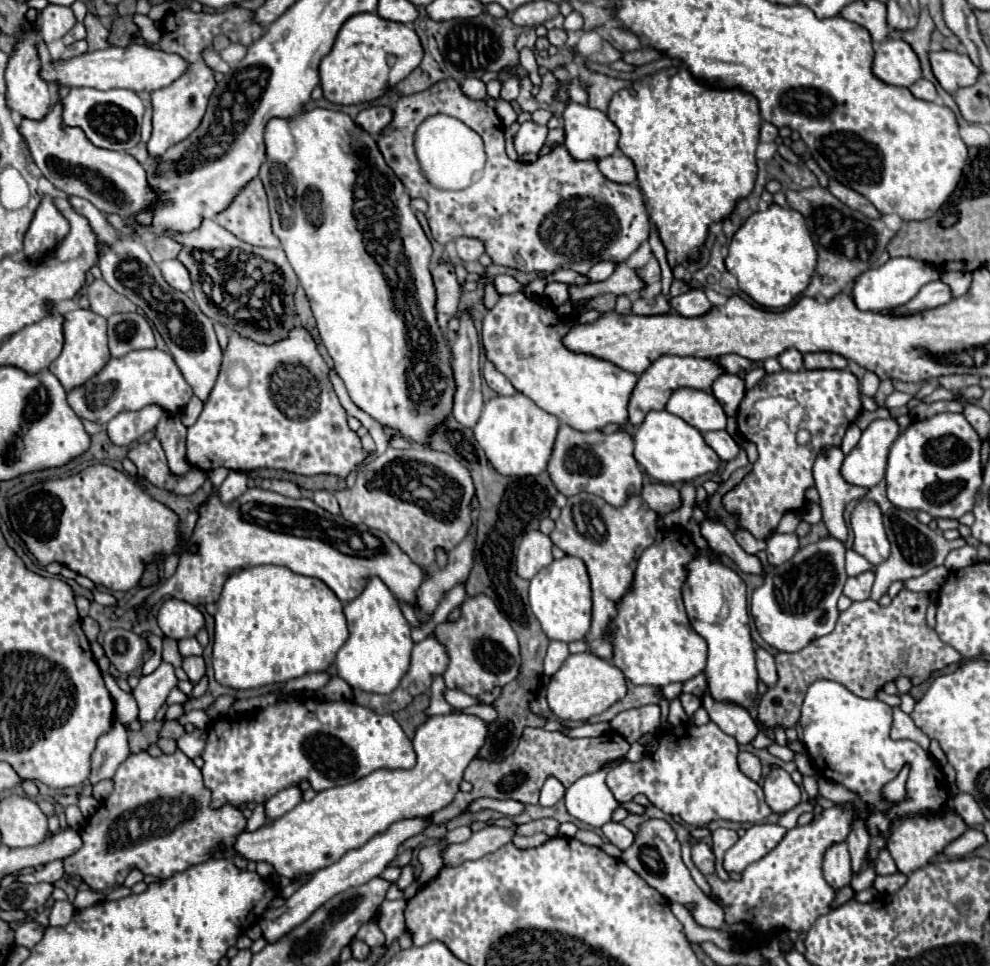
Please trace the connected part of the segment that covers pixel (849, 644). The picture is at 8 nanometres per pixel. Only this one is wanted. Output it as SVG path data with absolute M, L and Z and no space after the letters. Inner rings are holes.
M902 589L888 607L880 607L876 601L854 601L846 611L840 613L836 629L830 635L824 635L820 639L814 639L810 645L806 645L802 651L796 653L778 653L776 655L776 667L778 667L778 683L770 687L760 703L758 703L758 719L764 723L764 727L794 727L800 719L800 705L804 701L804 693L808 691L808 685L812 685L818 679L830 679L842 683L846 689L850 689L858 697L874 699L876 691L882 689L888 681L896 681L900 675L906 675L912 679L914 685L922 683L930 677L932 671L938 671L950 663L958 663L962 657L956 649L942 643L938 633L926 625L926 607L930 599L928 593L912 593Z

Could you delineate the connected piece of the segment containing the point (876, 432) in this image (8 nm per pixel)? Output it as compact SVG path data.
M896 419L872 421L858 441L858 445L846 455L840 475L860 487L874 487L884 479L888 449L898 437Z

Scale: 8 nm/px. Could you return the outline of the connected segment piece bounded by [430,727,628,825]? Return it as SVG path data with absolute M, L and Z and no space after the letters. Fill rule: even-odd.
M526 727L524 735L520 737L518 747L510 757L506 757L500 763L486 763L482 759L472 759L470 765L464 771L464 779L474 783L474 789L470 793L458 793L452 805L444 807L442 811L434 813L432 825L446 823L462 813L468 811L468 805L478 797L494 797L494 799L516 799L520 803L538 803L540 789L544 781L554 775L558 781L564 783L564 787L570 787L578 777L586 773L594 773L606 763L608 759L620 759L628 751L628 741L614 733L602 735L602 737L586 737L586 739L574 739L566 737L560 731L546 731L546 729L534 729Z

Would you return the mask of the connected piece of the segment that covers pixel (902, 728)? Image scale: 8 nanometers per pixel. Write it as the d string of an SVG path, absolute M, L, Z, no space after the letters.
M894 707L894 723L892 723L892 733L890 733L892 739L910 739L910 741L916 741L924 751L928 751L928 745L930 745L930 739L926 733L922 733L914 721L910 719L910 715L906 715L900 707Z

